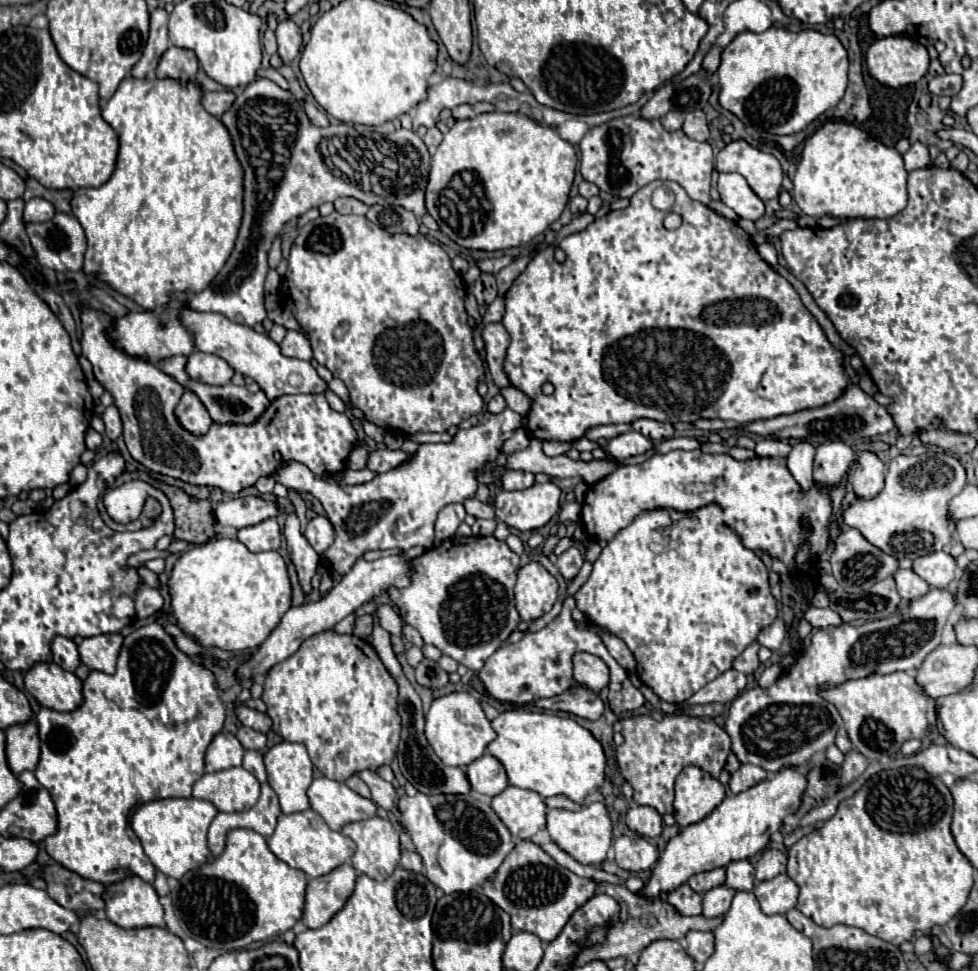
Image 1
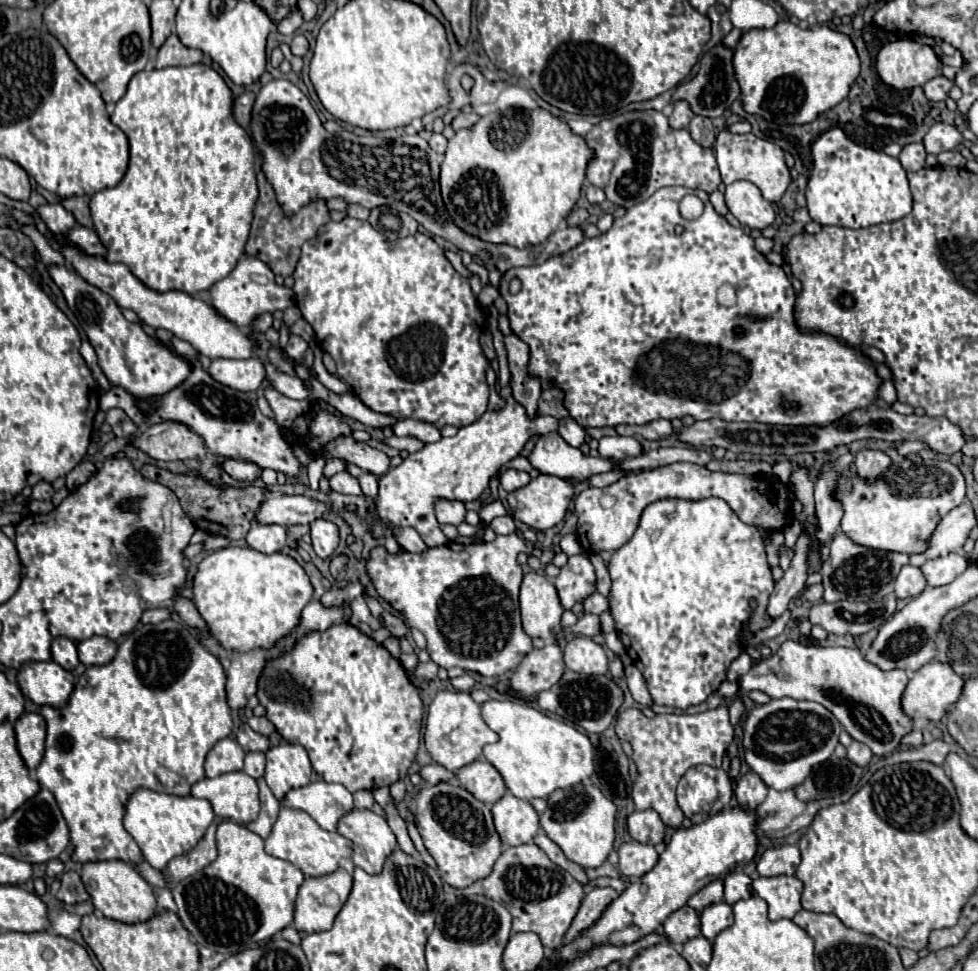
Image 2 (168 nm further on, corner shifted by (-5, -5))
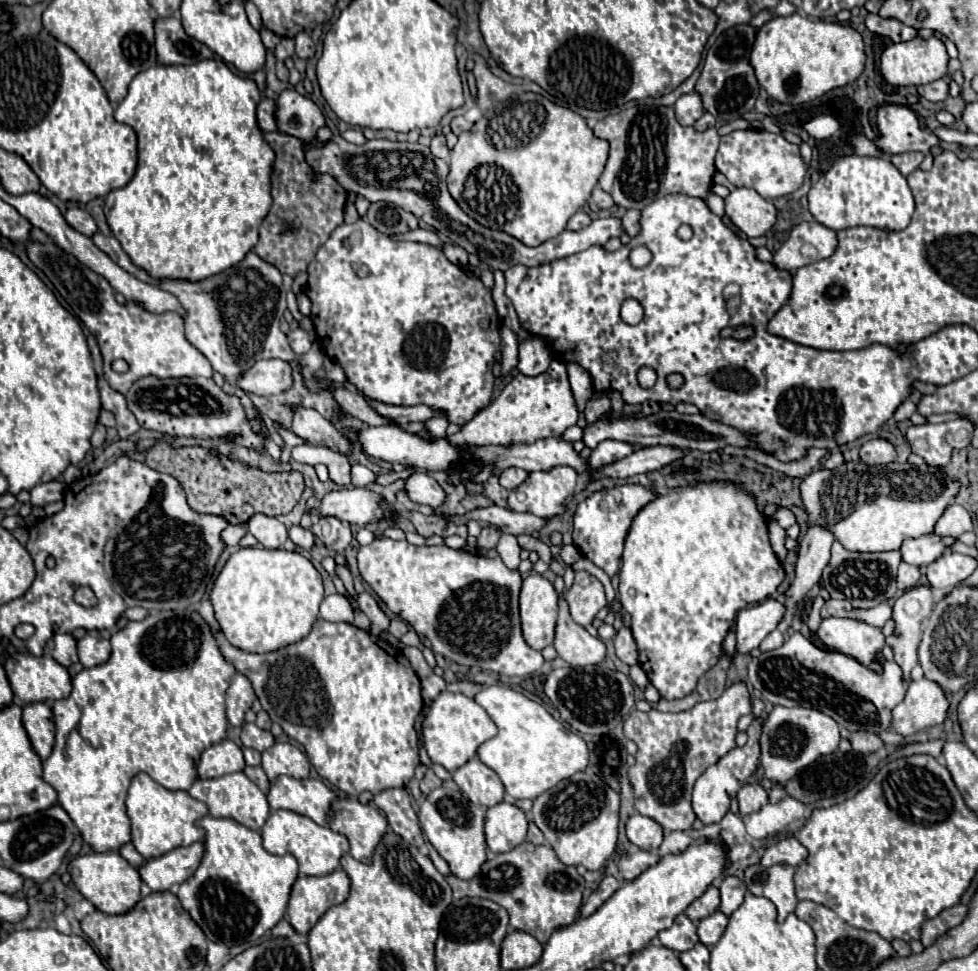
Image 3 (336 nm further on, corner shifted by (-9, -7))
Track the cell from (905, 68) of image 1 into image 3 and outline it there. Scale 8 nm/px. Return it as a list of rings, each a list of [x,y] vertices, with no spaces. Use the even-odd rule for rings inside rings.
[[[917,36],[909,42],[899,42],[885,48],[885,52],[881,54],[881,74],[893,86],[921,86],[943,78],[947,74],[947,62],[949,56],[939,38],[933,36],[929,40],[923,40]]]

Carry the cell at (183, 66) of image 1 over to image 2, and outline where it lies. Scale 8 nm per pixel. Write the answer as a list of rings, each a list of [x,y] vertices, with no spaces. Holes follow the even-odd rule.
[[[171,34],[163,46],[157,50],[155,56],[155,68],[167,68],[167,66],[191,66],[201,62],[203,54],[199,50],[187,48],[181,44],[177,34]]]

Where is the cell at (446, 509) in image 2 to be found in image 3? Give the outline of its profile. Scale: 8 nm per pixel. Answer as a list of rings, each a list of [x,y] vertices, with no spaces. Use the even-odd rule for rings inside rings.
[[[413,472],[405,480],[405,492],[407,492],[411,502],[425,504],[433,510],[439,510],[445,504],[443,488],[431,476],[427,476],[423,472]]]

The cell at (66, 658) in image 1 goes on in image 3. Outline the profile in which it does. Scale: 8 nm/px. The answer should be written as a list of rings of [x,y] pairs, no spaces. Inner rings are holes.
[[[55,634],[47,642],[47,652],[65,668],[77,662],[77,644],[71,634]]]

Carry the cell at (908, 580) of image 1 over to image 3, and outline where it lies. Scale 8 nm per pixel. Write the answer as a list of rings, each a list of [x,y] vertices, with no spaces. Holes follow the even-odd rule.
[[[901,562],[899,572],[897,572],[899,590],[911,590],[911,588],[919,586],[919,580],[921,580],[921,568],[907,564],[907,562]]]

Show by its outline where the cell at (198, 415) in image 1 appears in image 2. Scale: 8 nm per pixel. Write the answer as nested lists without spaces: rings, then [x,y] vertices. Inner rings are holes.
[[[179,422],[149,426],[141,436],[131,438],[129,444],[157,460],[187,460],[205,456],[203,440]]]

